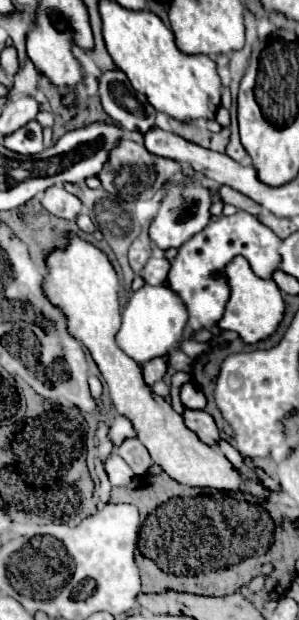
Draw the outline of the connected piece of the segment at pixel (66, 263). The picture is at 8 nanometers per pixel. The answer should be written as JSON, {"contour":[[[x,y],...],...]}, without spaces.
{"contour":[[[67,232],[67,244],[63,248],[53,248],[45,254],[43,264],[45,264],[45,278],[43,278],[43,294],[49,298],[49,302],[53,302],[53,306],[57,306],[67,320],[69,326],[69,334],[73,334],[73,338],[77,338],[89,352],[91,358],[95,360],[95,364],[99,366],[101,376],[105,378],[107,386],[109,386],[109,396],[113,400],[113,406],[119,414],[127,416],[135,430],[137,430],[137,438],[143,442],[143,446],[149,450],[153,462],[157,462],[173,480],[187,484],[187,486],[197,486],[197,488],[217,488],[217,490],[247,490],[257,498],[271,498],[273,492],[265,490],[265,486],[261,486],[261,482],[257,482],[257,478],[241,478],[241,474],[237,474],[237,470],[233,470],[233,466],[229,466],[229,460],[225,458],[225,454],[221,454],[219,448],[211,448],[207,444],[203,444],[197,434],[193,434],[185,422],[183,416],[177,414],[171,404],[167,404],[161,396],[157,396],[147,384],[145,380],[141,380],[141,368],[137,362],[133,362],[133,358],[129,358],[117,344],[115,344],[115,334],[121,326],[121,312],[119,312],[119,278],[117,272],[113,268],[113,264],[109,262],[107,254],[97,248],[95,244],[79,238],[73,232]]]}

